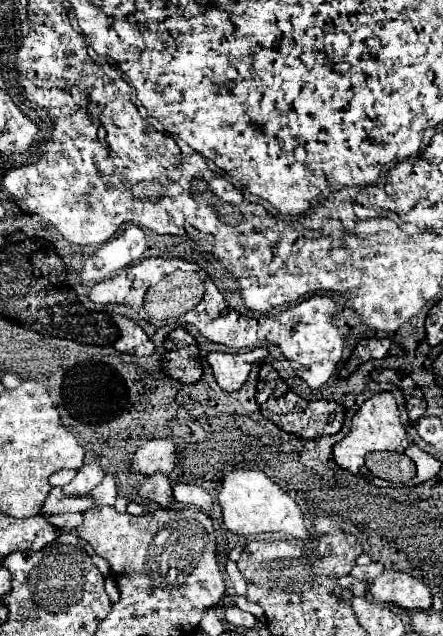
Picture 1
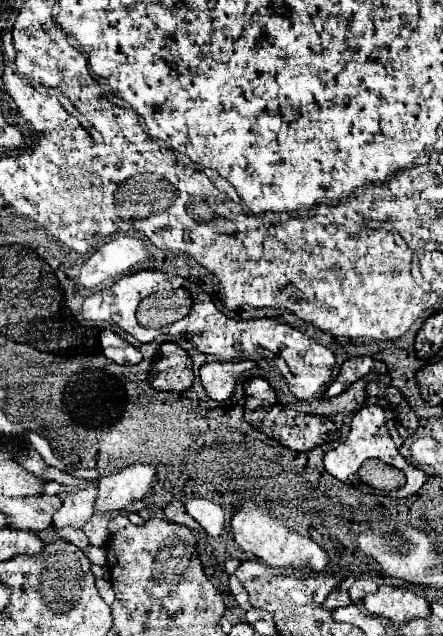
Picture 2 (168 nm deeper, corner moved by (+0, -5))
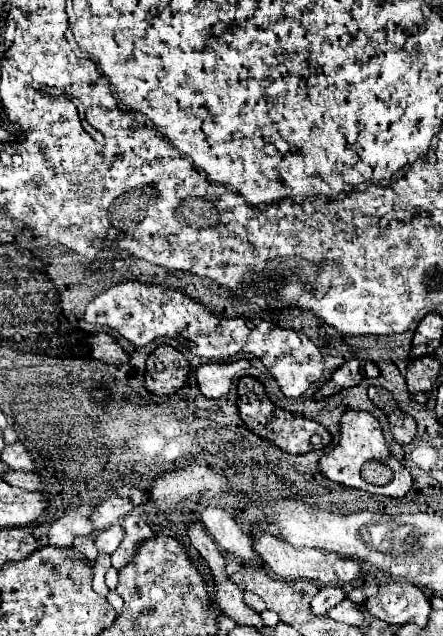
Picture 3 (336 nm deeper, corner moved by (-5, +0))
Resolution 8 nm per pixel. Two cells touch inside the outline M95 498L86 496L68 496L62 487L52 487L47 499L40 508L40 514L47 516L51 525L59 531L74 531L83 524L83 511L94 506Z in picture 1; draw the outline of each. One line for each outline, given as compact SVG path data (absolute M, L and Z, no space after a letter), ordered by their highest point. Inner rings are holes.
M52 487L47 499L40 508L40 514L50 516L56 513L80 512L92 508L95 498L90 494L86 496L68 496L62 487Z
M80 512L56 513L47 516L47 520L59 531L74 531L83 524L83 515Z

